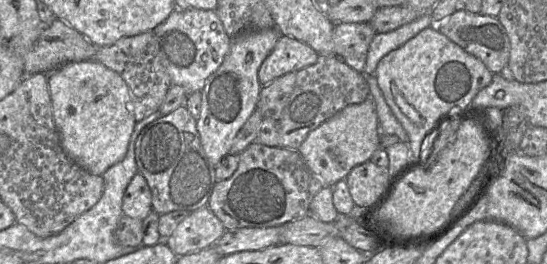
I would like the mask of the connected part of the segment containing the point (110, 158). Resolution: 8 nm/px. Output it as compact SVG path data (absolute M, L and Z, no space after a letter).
M95 60L65 63L48 74L48 83L54 121L63 151L89 173L102 176L108 168L125 158L136 124L128 85L118 73Z

